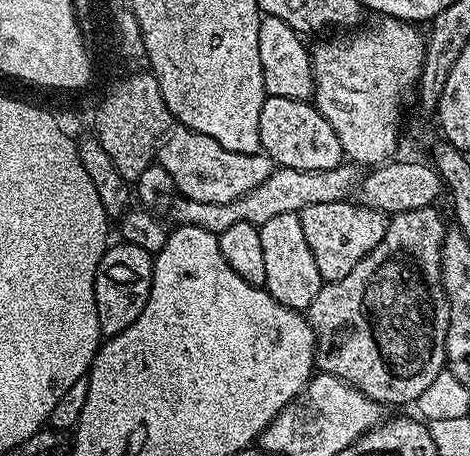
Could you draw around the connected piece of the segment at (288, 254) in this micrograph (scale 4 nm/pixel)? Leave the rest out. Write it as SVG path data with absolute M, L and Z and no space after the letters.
M297 213L276 215L260 227L260 248L264 250L265 290L276 303L289 309L309 310L312 299L323 287L320 271L316 271L316 259L312 259L312 247L304 239L304 227L300 227Z

